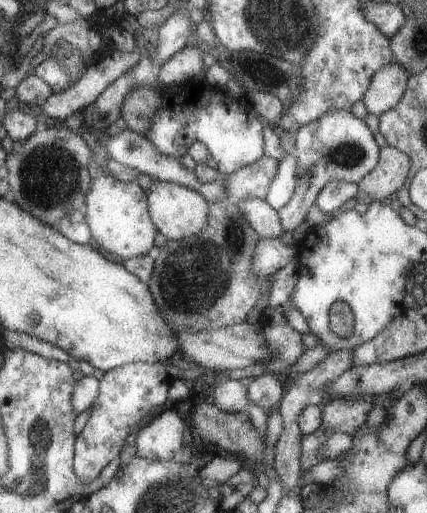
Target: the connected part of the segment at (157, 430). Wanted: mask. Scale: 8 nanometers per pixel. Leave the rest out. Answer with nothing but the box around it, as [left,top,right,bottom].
[135,407,183,461]

